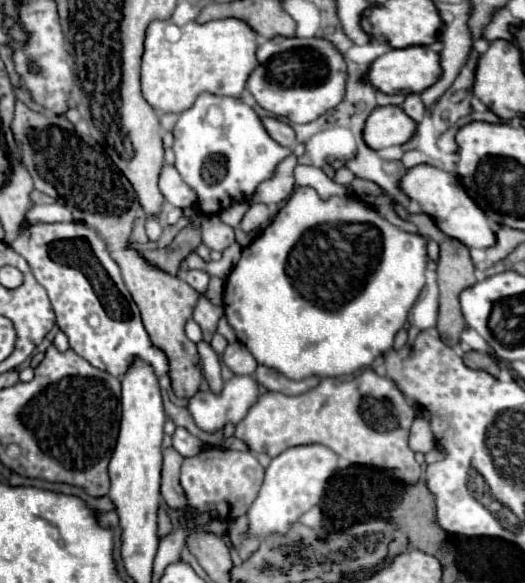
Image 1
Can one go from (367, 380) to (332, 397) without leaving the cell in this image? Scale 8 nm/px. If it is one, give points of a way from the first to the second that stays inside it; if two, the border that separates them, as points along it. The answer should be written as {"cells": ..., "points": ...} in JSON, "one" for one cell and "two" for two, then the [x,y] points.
{"cells":"one","points":[[349,387]]}

